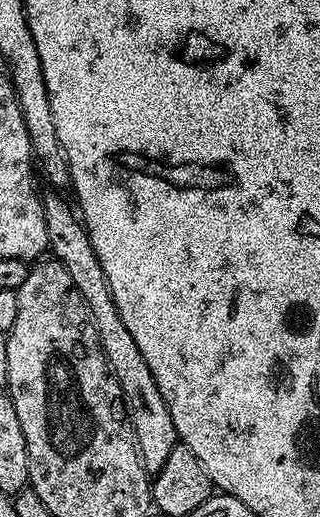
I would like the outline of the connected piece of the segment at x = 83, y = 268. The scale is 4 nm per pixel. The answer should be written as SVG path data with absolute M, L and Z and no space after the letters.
M46 193L42 197L48 225L49 254L62 263L64 269L68 269L76 289L80 289L80 297L84 297L86 308L90 310L90 320L98 331L102 352L110 366L110 373L116 377L122 396L126 398L126 410L130 413L130 423L134 427L134 440L138 443L142 464L147 475L153 477L160 473L160 469L164 469L164 461L168 461L172 449L180 441L176 425L172 425L172 413L160 393L160 385L156 385L156 377L152 377L152 369L148 369L148 361L144 361L144 353L140 353L132 333L128 333L128 325L124 325L124 317L120 317L120 309L112 297L104 265L100 265L96 249L92 249L86 224L82 222L79 212L73 206L70 208L58 196L61 194L50 194L54 195Z

